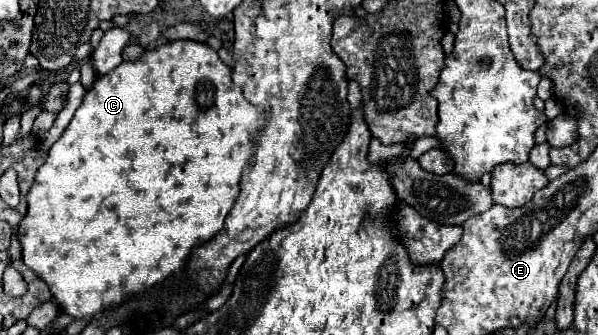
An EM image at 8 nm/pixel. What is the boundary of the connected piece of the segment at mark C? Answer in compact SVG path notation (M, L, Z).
M170 41L160 45L158 49L144 51L138 61L120 63L108 75L98 77L92 89L86 91L84 101L76 109L70 125L64 129L60 139L50 147L44 163L36 171L34 183L26 197L28 213L20 221L18 229L24 265L30 267L48 285L48 289L52 289L52 297L66 315L74 319L96 317L106 309L118 307L120 303L132 299L134 295L152 289L154 285L164 283L168 277L186 267L194 247L208 243L224 227L224 219L232 209L240 191L238 181L242 169L250 157L250 131L256 129L264 119L262 109L244 99L240 87L232 83L230 75L232 75L230 67L226 67L220 61L218 53L210 45L198 41Z

